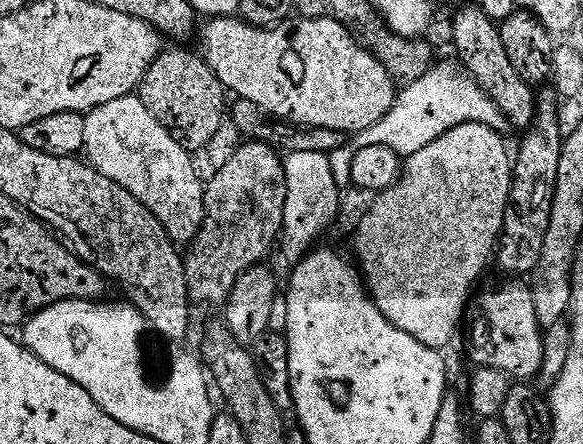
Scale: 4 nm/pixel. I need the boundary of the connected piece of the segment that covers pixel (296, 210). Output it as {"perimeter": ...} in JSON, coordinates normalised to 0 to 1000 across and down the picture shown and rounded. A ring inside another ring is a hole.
{"perimeter":[[[499,345],[489,349],[489,459],[485,462],[485,507],[479,532],[479,565],[489,572],[496,597],[508,597],[545,554],[544,536],[569,507],[585,475],[585,430],[578,423],[578,394],[571,367],[559,345]]]}

